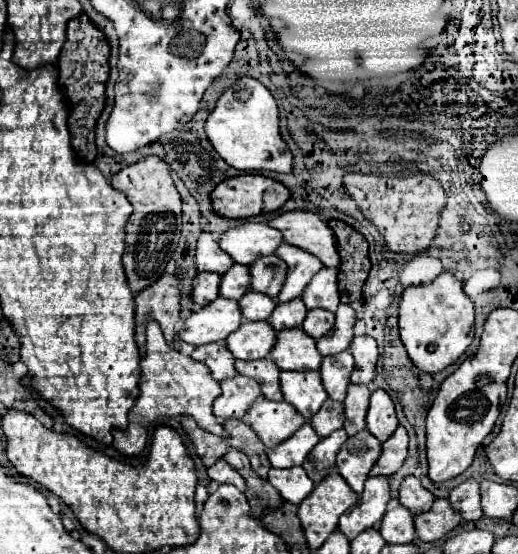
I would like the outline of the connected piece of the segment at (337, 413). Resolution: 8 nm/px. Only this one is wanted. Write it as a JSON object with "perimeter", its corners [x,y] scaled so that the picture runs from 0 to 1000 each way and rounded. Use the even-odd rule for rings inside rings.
{"perimeter":[[[631,718],[620,733],[620,740],[612,747],[600,751],[597,765],[608,773],[608,780],[616,783],[616,791],[635,787],[639,780],[662,773],[666,762],[666,747],[662,747],[662,729],[651,722]]]}

